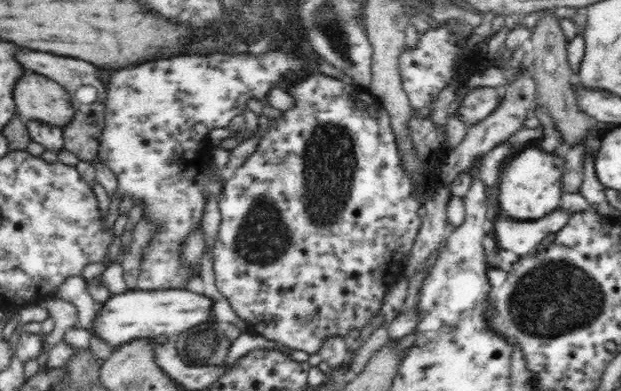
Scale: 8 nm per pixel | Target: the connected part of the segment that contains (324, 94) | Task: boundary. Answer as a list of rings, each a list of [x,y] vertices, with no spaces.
[[[315,69],[287,81],[283,88],[287,94],[295,98],[295,105],[287,111],[281,111],[281,117],[269,119],[268,130],[263,132],[256,150],[224,184],[222,195],[218,199],[222,221],[212,252],[213,269],[217,289],[227,298],[237,316],[247,323],[253,333],[277,341],[290,349],[300,349],[313,355],[319,354],[319,349],[327,339],[334,336],[348,337],[352,330],[361,331],[375,313],[381,310],[385,293],[400,288],[401,274],[422,225],[422,218],[418,215],[422,203],[416,197],[418,185],[415,178],[411,178],[403,166],[401,152],[393,136],[389,112],[383,108],[373,93],[347,80],[329,77]]]

